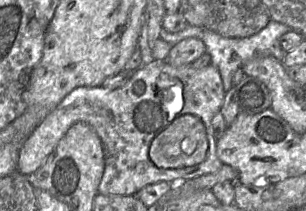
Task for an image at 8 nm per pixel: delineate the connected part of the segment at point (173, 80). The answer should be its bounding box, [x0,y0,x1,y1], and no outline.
[17,60,225,195]

